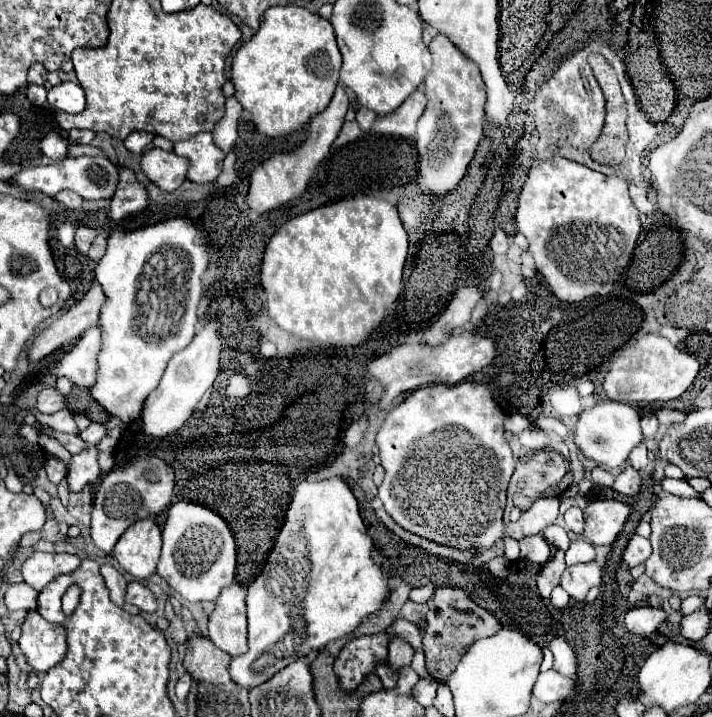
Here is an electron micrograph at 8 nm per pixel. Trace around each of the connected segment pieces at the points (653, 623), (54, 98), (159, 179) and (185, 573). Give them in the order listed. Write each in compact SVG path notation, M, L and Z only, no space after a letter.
M636 606L626 612L624 624L630 632L634 632L638 636L648 636L648 634L656 632L660 622L664 622L664 620L666 620L664 610L652 608L652 606Z
M60 82L60 84L52 86L48 90L48 102L56 110L70 112L70 114L78 114L86 106L86 98L84 98L82 86L74 84L74 82Z
M150 148L142 156L140 164L146 176L166 192L172 192L186 182L188 164L186 160L182 160L182 156L174 156L174 152Z
M192 502L172 504L162 530L162 540L164 544L156 573L188 602L216 600L222 588L234 582L236 544L226 522L212 510Z

